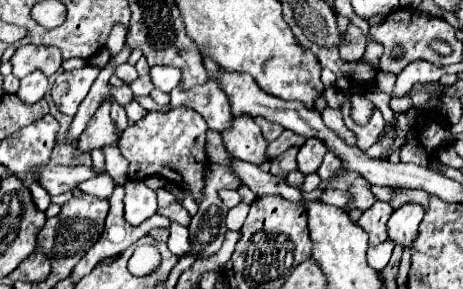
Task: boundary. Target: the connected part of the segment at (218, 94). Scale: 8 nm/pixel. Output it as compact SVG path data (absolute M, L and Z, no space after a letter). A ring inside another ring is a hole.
M208 79L206 85L202 87L194 87L192 91L180 91L174 89L172 93L172 101L170 107L192 107L196 109L208 123L210 129L216 131L224 131L230 125L232 119L232 111L230 111L230 103L226 93L214 83L214 79Z

